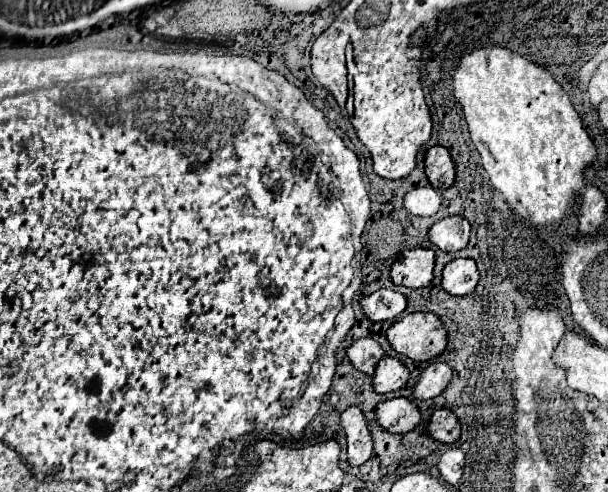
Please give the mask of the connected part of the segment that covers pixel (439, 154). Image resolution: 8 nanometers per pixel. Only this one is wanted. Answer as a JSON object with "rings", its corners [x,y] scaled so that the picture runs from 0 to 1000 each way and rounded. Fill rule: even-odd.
{"rings":[[[712,297],[699,313],[699,354],[709,378],[732,386],[748,366],[748,337],[738,309],[729,297]]]}

